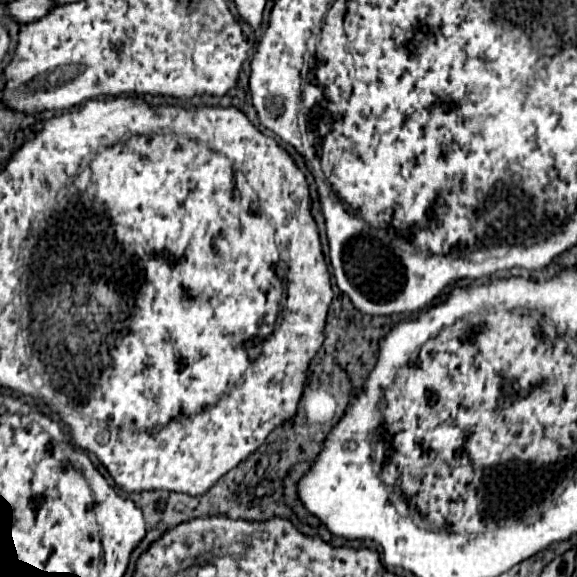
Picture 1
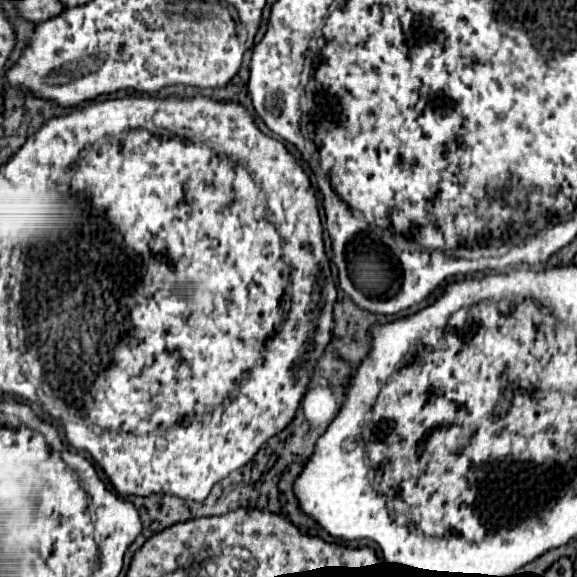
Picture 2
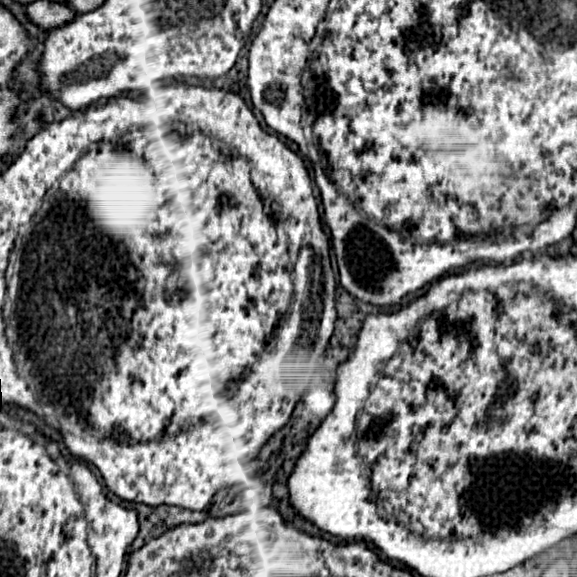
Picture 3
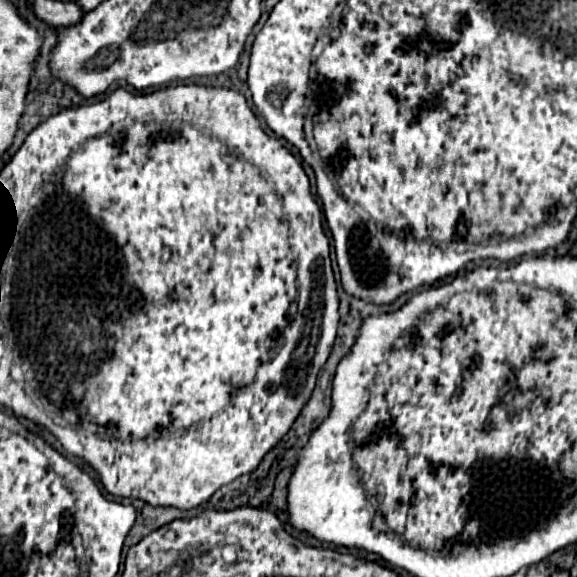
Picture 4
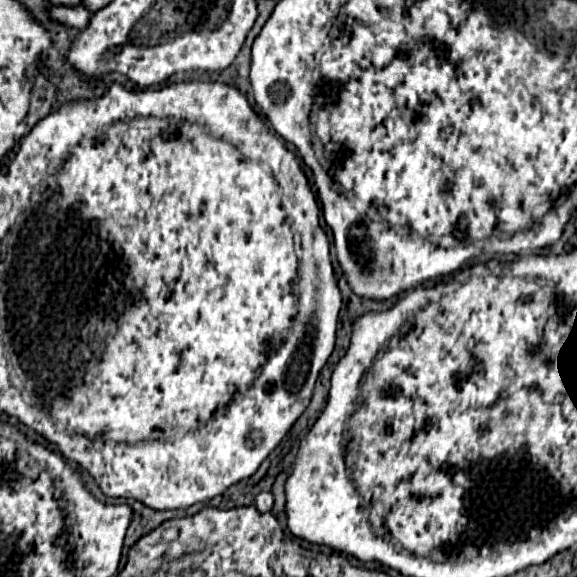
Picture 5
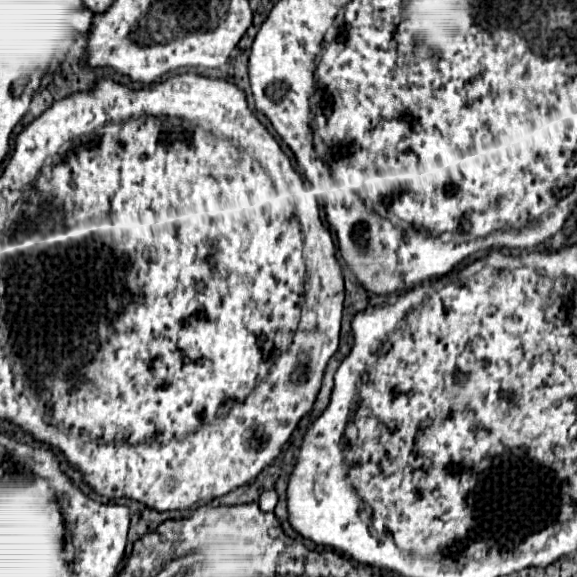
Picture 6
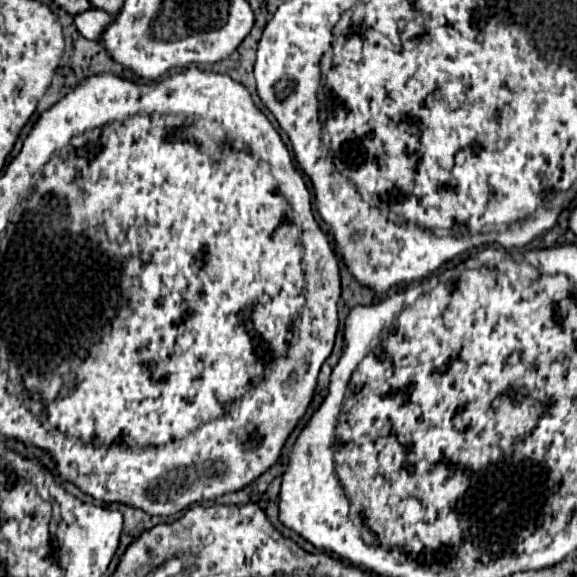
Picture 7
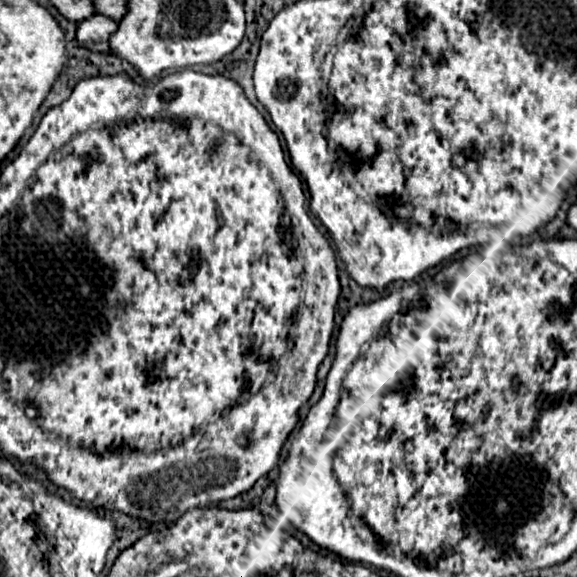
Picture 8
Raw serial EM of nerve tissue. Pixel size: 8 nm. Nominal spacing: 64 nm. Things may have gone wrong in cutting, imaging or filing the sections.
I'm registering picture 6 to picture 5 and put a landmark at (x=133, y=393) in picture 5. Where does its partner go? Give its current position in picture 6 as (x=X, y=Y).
(x=137, y=392)

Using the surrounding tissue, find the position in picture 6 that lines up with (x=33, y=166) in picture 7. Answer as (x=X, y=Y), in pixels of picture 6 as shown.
(x=29, y=167)

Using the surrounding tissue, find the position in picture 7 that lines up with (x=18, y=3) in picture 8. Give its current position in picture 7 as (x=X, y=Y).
(x=21, y=0)

